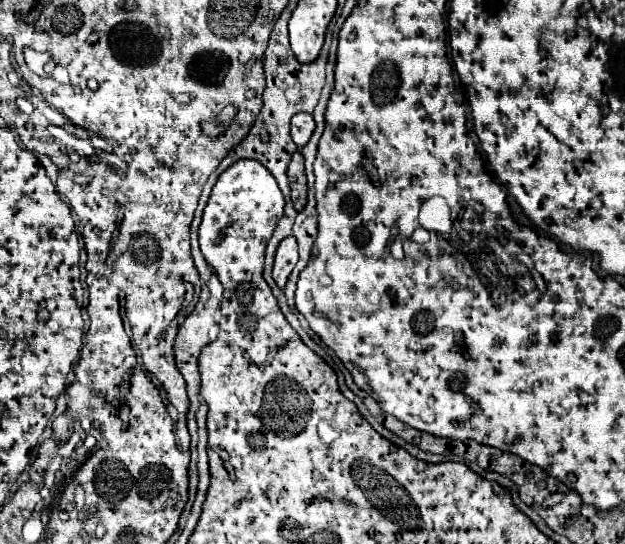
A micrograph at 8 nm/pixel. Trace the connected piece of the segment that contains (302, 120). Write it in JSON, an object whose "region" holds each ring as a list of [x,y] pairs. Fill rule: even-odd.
{"region":[[[296,113],[292,117],[292,129],[290,129],[290,135],[292,135],[294,143],[298,147],[304,147],[308,143],[308,139],[310,139],[314,127],[316,125],[314,125],[314,119],[312,119],[310,113]]]}

